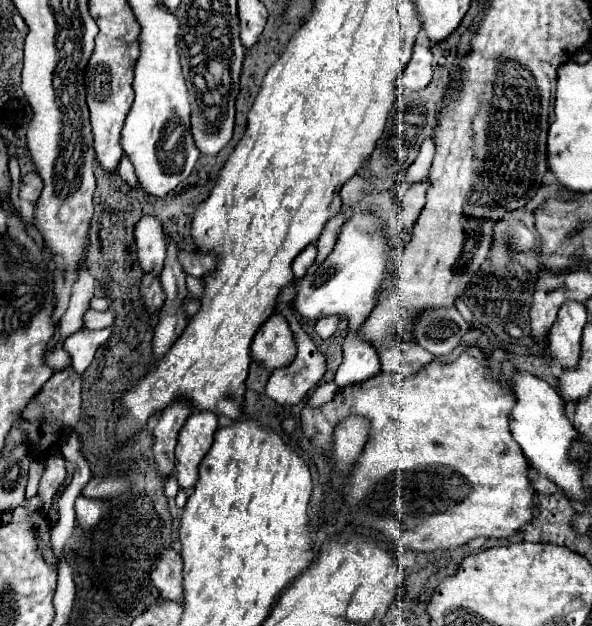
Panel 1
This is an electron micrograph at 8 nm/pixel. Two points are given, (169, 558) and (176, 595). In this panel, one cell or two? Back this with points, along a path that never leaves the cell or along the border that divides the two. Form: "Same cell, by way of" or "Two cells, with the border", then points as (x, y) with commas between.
Same cell, by way of (164, 583)

